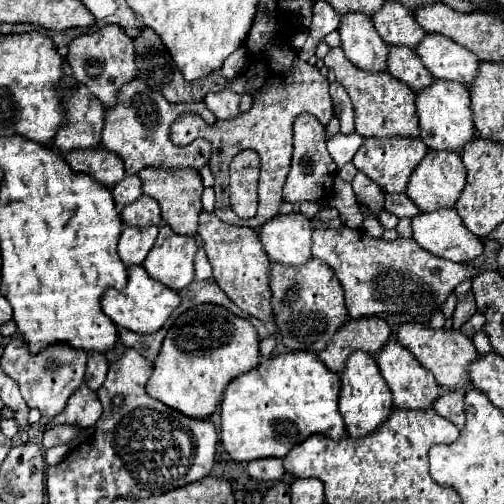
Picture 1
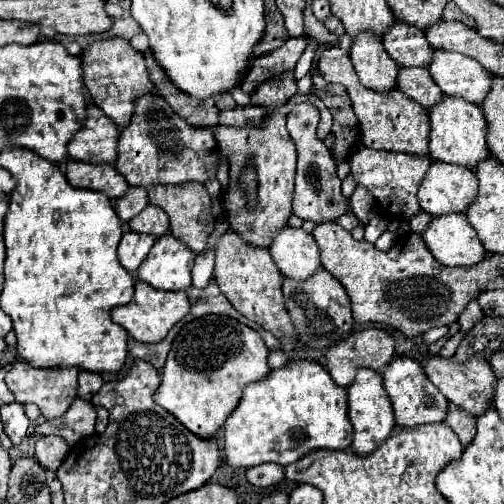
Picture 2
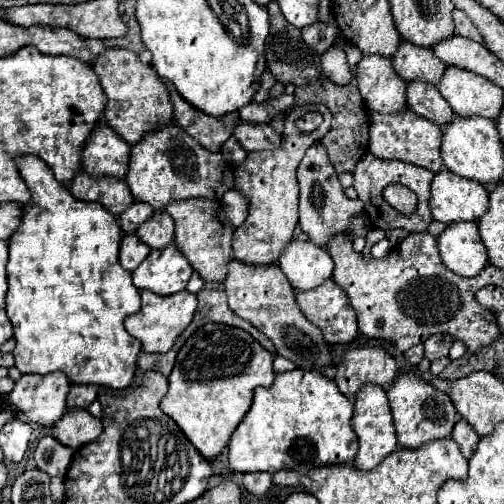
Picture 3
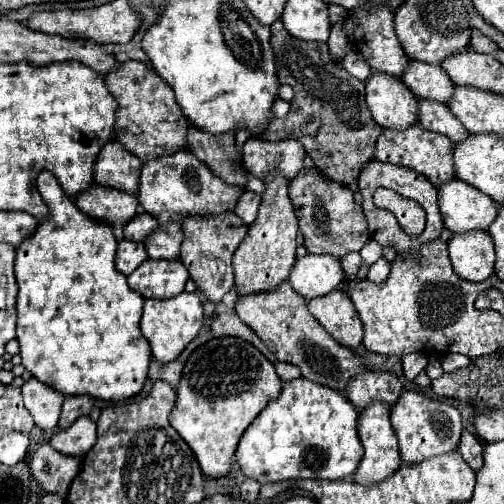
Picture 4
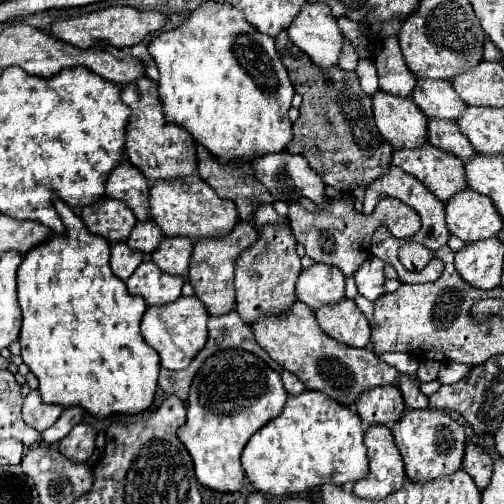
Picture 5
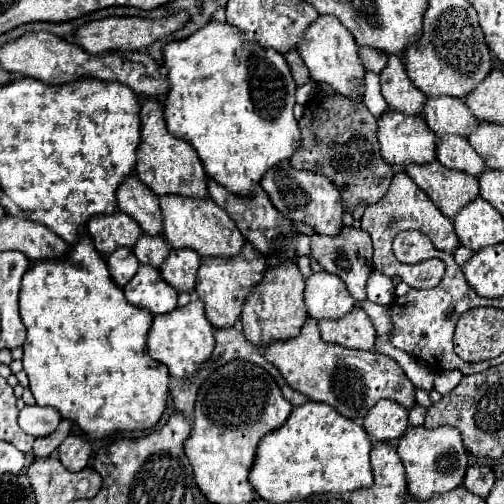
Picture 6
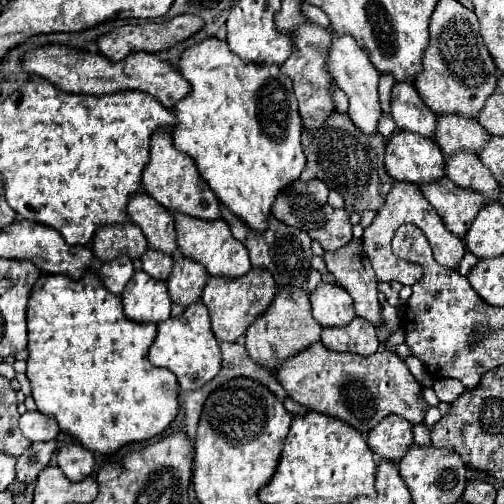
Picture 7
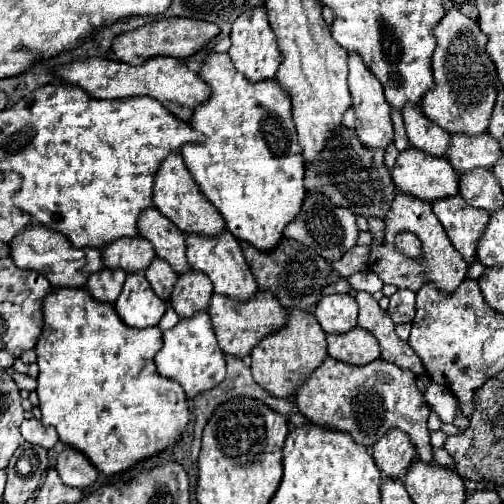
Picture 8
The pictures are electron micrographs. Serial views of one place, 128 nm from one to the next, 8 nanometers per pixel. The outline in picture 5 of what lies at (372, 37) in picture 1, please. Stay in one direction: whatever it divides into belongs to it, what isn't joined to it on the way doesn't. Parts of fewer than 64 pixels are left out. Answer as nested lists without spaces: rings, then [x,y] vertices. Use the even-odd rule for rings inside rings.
[[[378,90],[372,96],[372,108],[378,132],[394,148],[416,148],[426,140],[428,118],[412,104],[412,98]]]

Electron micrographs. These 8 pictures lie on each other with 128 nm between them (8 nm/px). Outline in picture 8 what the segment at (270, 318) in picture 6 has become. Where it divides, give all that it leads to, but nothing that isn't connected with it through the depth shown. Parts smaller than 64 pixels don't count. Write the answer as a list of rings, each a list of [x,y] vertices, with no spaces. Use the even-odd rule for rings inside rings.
[[[300,308],[288,312],[288,322],[278,332],[264,336],[250,352],[254,380],[274,396],[292,396],[306,376],[326,358],[326,334],[318,320]]]

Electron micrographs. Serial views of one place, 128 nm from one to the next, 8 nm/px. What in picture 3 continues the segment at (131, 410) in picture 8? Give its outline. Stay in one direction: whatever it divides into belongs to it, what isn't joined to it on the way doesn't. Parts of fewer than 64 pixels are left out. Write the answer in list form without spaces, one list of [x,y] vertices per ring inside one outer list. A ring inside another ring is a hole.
[[[18,156],[18,172],[24,178],[32,198],[22,206],[22,220],[16,234],[10,236],[6,314],[14,326],[14,366],[22,374],[50,374],[62,370],[70,382],[126,388],[136,370],[136,356],[142,344],[124,330],[124,318],[140,310],[140,292],[132,276],[118,266],[118,246],[122,230],[116,218],[96,202],[76,200],[68,188],[58,182],[38,156]]]

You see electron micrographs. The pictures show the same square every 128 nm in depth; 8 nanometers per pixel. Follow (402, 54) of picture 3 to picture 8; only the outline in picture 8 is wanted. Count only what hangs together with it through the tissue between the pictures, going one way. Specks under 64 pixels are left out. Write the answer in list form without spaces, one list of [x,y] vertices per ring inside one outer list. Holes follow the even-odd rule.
[[[456,132],[450,138],[446,160],[458,172],[472,168],[492,168],[500,156],[500,150],[500,144],[488,132],[476,136]]]

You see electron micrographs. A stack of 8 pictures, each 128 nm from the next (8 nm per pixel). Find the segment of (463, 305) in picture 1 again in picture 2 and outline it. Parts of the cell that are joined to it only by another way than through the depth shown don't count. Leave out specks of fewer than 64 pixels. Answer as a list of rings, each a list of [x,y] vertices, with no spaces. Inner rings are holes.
[[[458,330],[458,332],[446,342],[446,346],[440,350],[440,356],[452,356],[452,354],[456,352],[456,348],[458,348],[458,344],[460,344],[462,338],[464,338],[464,334],[462,334],[462,330]]]

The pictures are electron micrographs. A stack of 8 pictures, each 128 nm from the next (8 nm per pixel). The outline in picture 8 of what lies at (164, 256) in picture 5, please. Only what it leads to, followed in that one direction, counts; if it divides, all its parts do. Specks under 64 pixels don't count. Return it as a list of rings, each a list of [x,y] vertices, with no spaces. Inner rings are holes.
[[[188,270],[178,274],[178,282],[170,296],[170,306],[180,318],[188,318],[198,310],[206,310],[212,296],[212,282],[204,272]]]

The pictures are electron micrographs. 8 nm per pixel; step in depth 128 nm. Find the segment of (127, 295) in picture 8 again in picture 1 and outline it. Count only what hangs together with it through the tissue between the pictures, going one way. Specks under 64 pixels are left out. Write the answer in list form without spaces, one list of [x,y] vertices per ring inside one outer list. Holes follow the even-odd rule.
[[[160,226],[160,234],[152,252],[144,260],[144,268],[162,284],[180,290],[194,280],[194,256],[198,244],[194,236],[180,236],[170,226]]]

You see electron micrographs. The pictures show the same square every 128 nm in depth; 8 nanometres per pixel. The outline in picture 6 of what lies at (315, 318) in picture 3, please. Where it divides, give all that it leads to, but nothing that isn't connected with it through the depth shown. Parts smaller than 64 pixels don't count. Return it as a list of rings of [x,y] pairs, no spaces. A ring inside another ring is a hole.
[[[354,306],[352,312],[344,314],[342,318],[336,320],[322,318],[318,326],[324,342],[332,342],[356,350],[372,350],[374,346],[376,328],[370,322],[368,314],[358,306]]]

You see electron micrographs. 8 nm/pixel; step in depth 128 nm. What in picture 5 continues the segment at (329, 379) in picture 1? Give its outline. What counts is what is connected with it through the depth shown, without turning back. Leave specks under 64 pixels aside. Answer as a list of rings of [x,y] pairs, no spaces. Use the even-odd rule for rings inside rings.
[[[304,390],[302,394],[288,396],[288,402],[282,410],[280,416],[272,418],[268,424],[256,432],[248,444],[244,446],[242,452],[242,468],[246,472],[246,478],[252,482],[252,486],[258,492],[264,494],[294,494],[302,492],[312,486],[320,484],[346,484],[354,482],[366,476],[368,472],[368,456],[366,456],[366,446],[362,442],[364,438],[364,428],[360,416],[350,410],[348,406],[332,400],[324,392],[318,390]]]

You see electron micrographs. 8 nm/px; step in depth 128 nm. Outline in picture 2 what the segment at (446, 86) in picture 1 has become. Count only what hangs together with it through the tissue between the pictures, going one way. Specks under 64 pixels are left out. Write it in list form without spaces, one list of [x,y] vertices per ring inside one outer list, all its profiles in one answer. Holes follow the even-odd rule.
[[[444,96],[438,104],[434,104],[428,110],[428,116],[430,116],[428,148],[434,160],[442,160],[474,170],[476,162],[480,162],[490,154],[486,146],[486,120],[480,106],[472,102],[468,104],[468,100],[460,100],[460,96]]]

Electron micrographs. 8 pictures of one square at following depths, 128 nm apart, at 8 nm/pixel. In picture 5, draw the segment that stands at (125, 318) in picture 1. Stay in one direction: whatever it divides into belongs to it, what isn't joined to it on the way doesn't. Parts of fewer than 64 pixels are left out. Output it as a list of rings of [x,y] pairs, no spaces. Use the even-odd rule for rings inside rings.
[[[180,296],[172,304],[148,306],[142,316],[142,336],[158,352],[160,364],[168,370],[180,370],[190,364],[198,350],[206,344],[208,312],[196,296]]]

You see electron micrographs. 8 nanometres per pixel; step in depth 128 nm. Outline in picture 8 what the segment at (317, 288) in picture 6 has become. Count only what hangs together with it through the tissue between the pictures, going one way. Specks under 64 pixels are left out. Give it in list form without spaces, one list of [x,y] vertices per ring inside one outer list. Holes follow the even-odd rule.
[[[350,294],[322,296],[316,304],[314,316],[326,334],[342,334],[356,326],[358,304]]]

